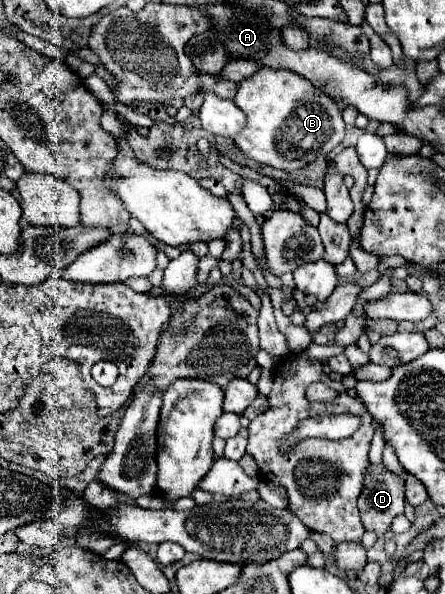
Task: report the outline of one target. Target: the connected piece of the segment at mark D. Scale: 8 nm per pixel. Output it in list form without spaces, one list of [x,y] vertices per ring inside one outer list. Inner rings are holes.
[[[370,464],[364,474],[364,488],[358,498],[358,510],[366,530],[374,530],[378,538],[384,538],[390,532],[390,524],[398,514],[404,514],[404,482],[406,474],[394,474],[384,464]]]

